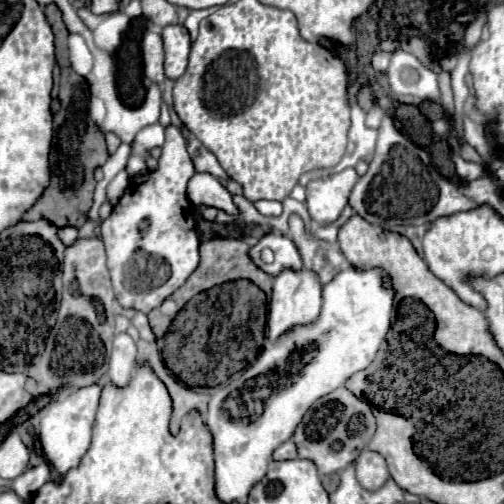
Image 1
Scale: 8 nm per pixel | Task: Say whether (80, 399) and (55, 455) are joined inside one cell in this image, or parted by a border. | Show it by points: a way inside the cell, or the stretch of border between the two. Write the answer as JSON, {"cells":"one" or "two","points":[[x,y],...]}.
{"cells":"one","points":[[61,429]]}

